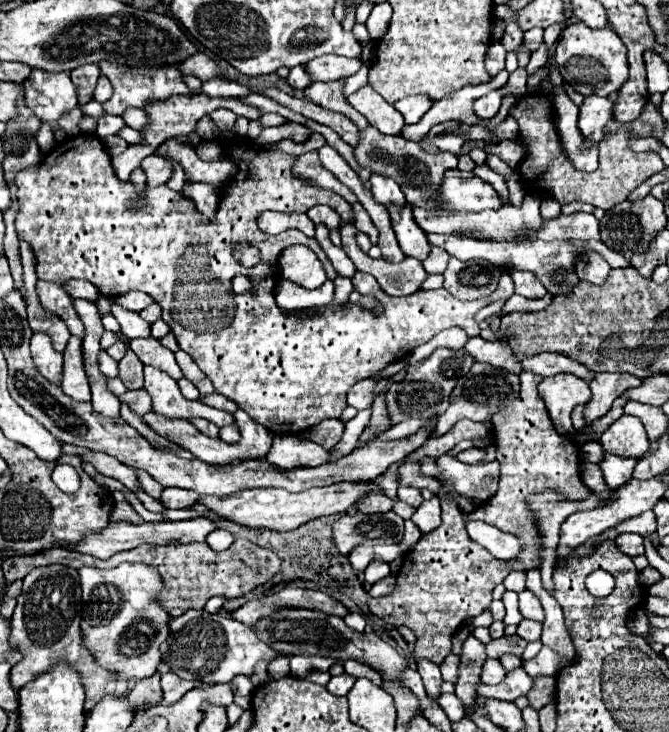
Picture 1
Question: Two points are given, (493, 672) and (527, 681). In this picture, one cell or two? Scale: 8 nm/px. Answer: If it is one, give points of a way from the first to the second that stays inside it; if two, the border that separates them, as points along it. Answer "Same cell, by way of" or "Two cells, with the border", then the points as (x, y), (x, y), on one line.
Two cells, with the border (480, 681), (482, 682), (482, 685), (500, 684), (503, 681), (503, 678), (506, 676), (506, 671)

